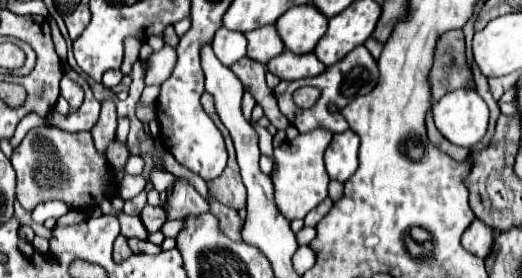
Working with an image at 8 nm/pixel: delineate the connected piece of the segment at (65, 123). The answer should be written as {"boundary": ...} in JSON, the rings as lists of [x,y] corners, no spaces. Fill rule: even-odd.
{"boundary":[[[68,69],[65,70],[65,74],[84,88],[84,104],[82,104],[76,112],[72,112],[72,114],[68,114],[68,116],[60,116],[56,110],[52,110],[52,112],[48,114],[48,120],[50,120],[56,128],[62,128],[62,130],[68,130],[68,132],[92,130],[94,124],[98,122],[100,102],[92,96],[92,90],[90,90],[87,81],[78,73],[72,69]]]}

